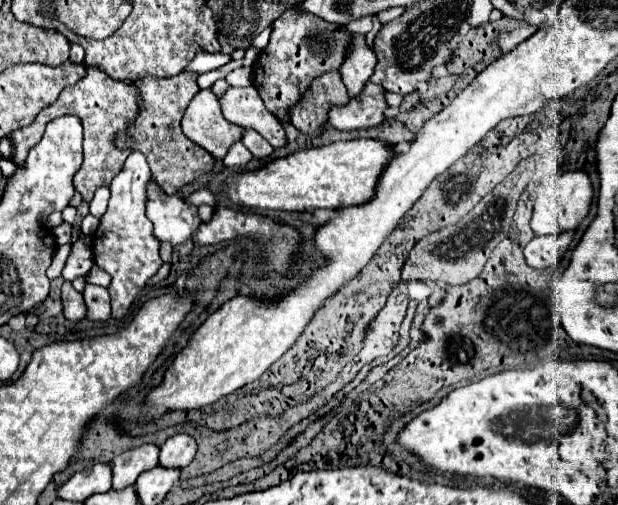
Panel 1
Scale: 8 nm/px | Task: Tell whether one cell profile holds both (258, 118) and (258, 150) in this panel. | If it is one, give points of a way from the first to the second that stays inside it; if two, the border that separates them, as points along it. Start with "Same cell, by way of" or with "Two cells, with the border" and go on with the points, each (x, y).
Two cells, with the border (245, 129), (254, 129), (256, 132), (258, 132), (258, 134), (260, 134), (260, 136), (263, 136), (275, 149)

